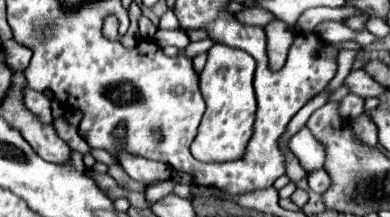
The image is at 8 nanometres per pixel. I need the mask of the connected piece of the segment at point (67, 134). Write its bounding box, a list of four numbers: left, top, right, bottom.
[54,114,92,154]

